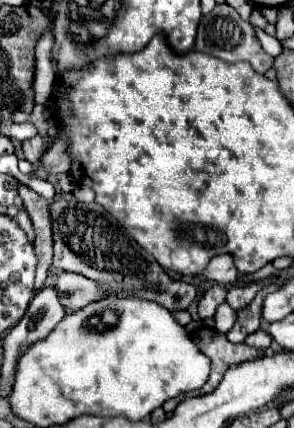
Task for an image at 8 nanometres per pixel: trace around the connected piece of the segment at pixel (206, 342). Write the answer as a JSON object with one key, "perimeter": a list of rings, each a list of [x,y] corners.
{"perimeter":[[[202,326],[198,328],[194,334],[192,334],[192,340],[194,344],[202,350],[202,354],[206,354],[212,364],[210,364],[210,378],[206,380],[206,384],[198,390],[192,390],[192,392],[186,392],[178,398],[172,398],[172,400],[166,400],[162,404],[162,408],[166,412],[172,412],[176,408],[176,404],[184,398],[190,398],[190,396],[202,396],[202,394],[208,394],[212,392],[218,382],[222,380],[222,374],[226,370],[226,366],[230,364],[236,364],[236,362],[242,362],[242,360],[250,360],[250,358],[256,358],[256,356],[264,356],[264,354],[272,354],[272,348],[252,348],[248,344],[232,344],[226,334],[218,332],[216,328],[210,328],[210,326]]]}

